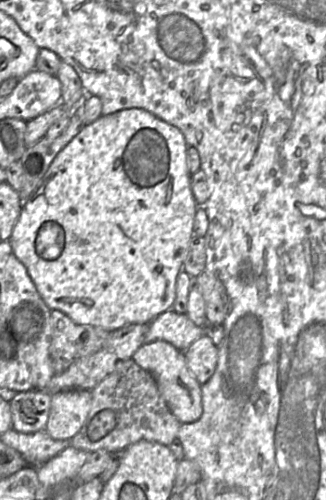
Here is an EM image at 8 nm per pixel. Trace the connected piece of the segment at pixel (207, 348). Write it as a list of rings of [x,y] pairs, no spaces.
[[[204,334],[185,351],[188,369],[202,385],[213,375],[218,361],[218,347]]]

